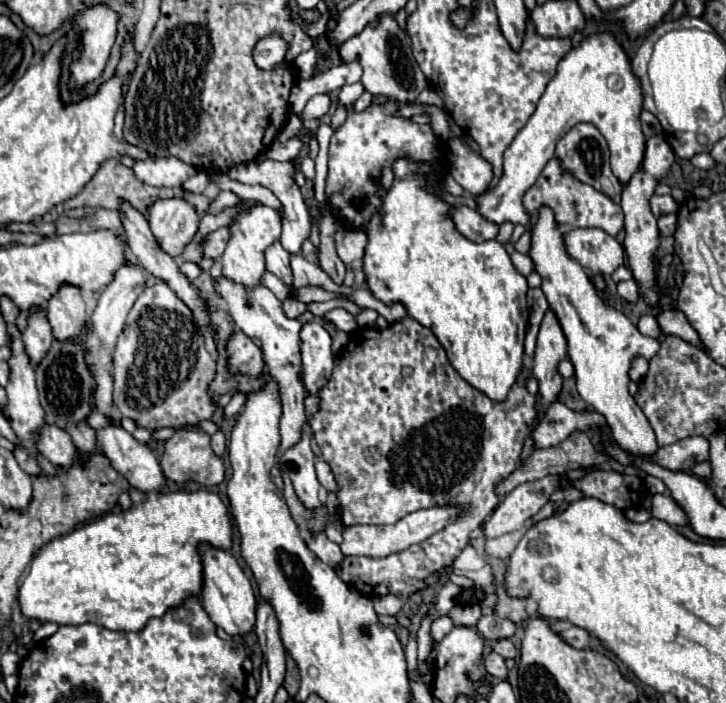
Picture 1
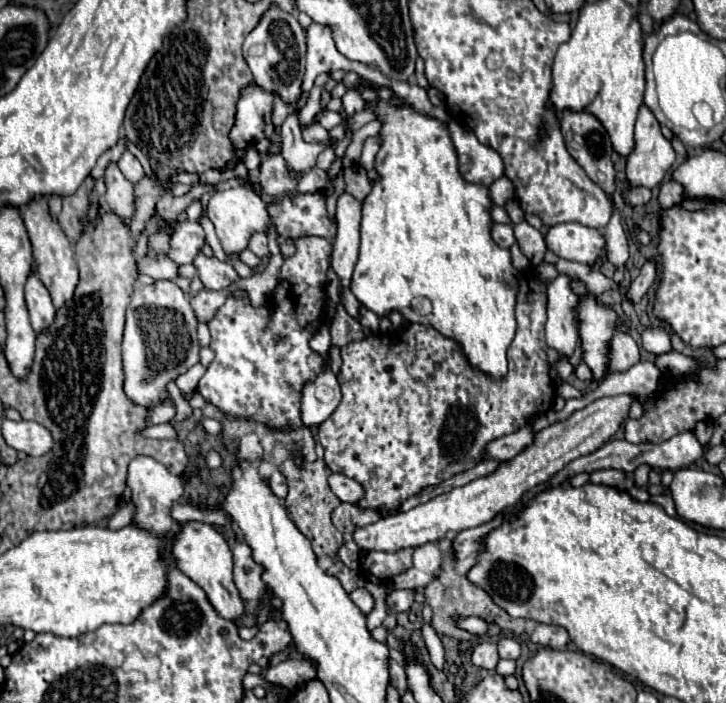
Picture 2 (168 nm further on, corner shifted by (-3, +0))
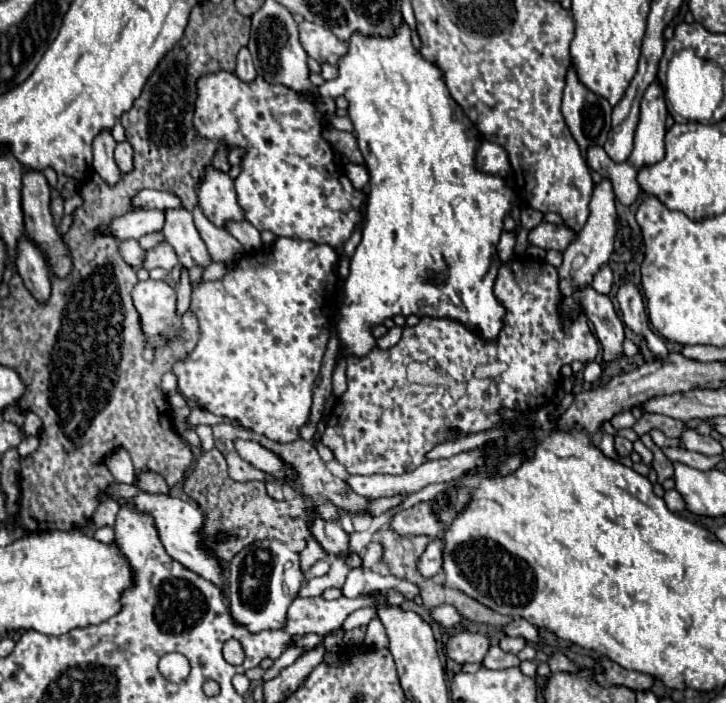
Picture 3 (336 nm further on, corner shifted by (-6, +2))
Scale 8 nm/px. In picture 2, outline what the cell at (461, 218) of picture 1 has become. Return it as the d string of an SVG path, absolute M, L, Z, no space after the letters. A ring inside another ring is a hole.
M493 224L493 240L501 246L501 248L511 248L515 244L515 236L513 236L513 226L511 224Z

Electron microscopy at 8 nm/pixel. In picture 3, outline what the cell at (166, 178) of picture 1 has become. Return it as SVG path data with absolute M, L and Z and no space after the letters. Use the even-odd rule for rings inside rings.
M122 142L122 144L116 144L116 152L114 152L114 160L118 164L118 168L126 174L126 172L132 172L134 168L134 150L128 142Z

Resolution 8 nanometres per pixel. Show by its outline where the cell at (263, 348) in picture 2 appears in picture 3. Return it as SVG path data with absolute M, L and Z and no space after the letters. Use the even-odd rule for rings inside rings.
M276 238L270 250L244 254L222 280L198 284L192 290L190 310L198 316L202 336L194 352L184 362L174 364L182 396L270 440L282 444L298 440L300 428L310 418L314 382L332 332L330 312L336 308L336 262L338 254L328 244Z

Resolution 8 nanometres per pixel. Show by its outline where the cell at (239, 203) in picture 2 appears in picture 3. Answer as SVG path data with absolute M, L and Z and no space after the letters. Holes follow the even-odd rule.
M210 166L204 170L202 184L198 190L198 202L204 216L216 226L226 226L228 222L244 220L244 210L236 200L234 180L228 174L218 172Z

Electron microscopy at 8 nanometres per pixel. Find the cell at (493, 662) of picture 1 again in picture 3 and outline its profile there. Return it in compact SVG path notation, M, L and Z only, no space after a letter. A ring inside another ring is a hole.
M458 632L454 634L448 644L446 652L452 660L466 664L466 662L482 662L486 652L490 648L490 640L484 634L472 634L472 632Z

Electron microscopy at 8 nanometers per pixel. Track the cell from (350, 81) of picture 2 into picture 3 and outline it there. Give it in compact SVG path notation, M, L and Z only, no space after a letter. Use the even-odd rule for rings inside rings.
M406 24L396 32L394 38L366 38L362 34L354 34L352 40L348 42L348 54L344 58L340 58L340 62L338 62L338 72L340 72L338 78L326 82L318 90L320 90L320 96L332 96L332 98L344 96L350 102L348 114L354 122L358 146L360 146L360 152L366 160L366 168L370 172L368 212L366 212L362 242L358 244L358 248L356 248L356 252L350 260L350 276L346 278L346 284L344 284L344 298L342 298L342 306L340 306L340 322L336 326L338 338L344 346L344 354L364 356L368 350L372 350L376 342L374 342L374 336L370 334L370 328L374 324L384 322L386 318L396 316L396 314L420 314L420 316L426 314L430 318L450 318L450 320L456 320L456 322L464 324L466 328L474 330L486 342L496 340L496 336L500 336L500 328L504 326L504 316L506 316L506 308L500 304L500 300L496 300L496 294L494 294L494 282L496 282L498 270L504 266L504 262L496 256L496 244L498 244L500 234L502 234L502 220L514 204L514 194L512 194L512 190L508 190L504 186L502 178L482 174L480 170L476 170L474 154L476 154L476 148L480 146L478 130L468 120L468 116L462 112L462 108L450 98L450 92L444 86L442 72L438 70L438 66L426 62L414 50L414 46L410 42L410 28ZM422 298L426 298L428 306L424 310L418 310L418 300L422 300Z

